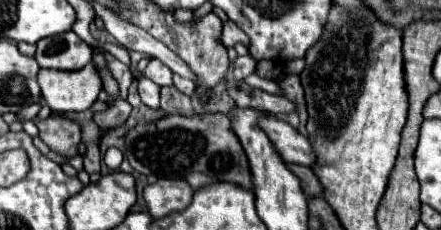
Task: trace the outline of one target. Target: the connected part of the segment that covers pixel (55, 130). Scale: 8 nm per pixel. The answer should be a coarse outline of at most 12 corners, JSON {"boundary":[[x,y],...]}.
{"boundary":[[64,114],[32,120],[40,140],[62,156],[76,156],[82,128]]}

